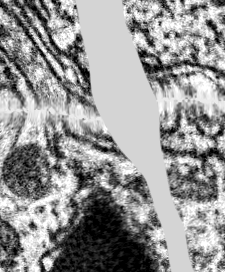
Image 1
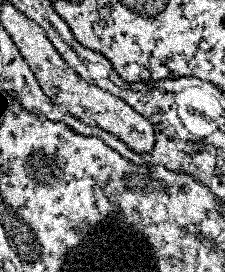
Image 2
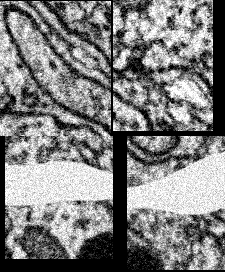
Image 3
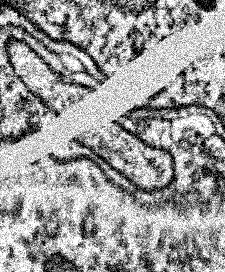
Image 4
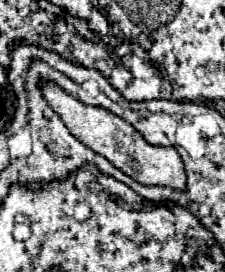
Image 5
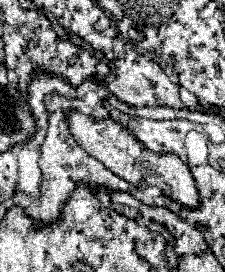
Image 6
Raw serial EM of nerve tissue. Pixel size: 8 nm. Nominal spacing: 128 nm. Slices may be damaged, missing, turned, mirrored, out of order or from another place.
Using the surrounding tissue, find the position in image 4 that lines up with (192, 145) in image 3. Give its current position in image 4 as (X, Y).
(178, 174)

